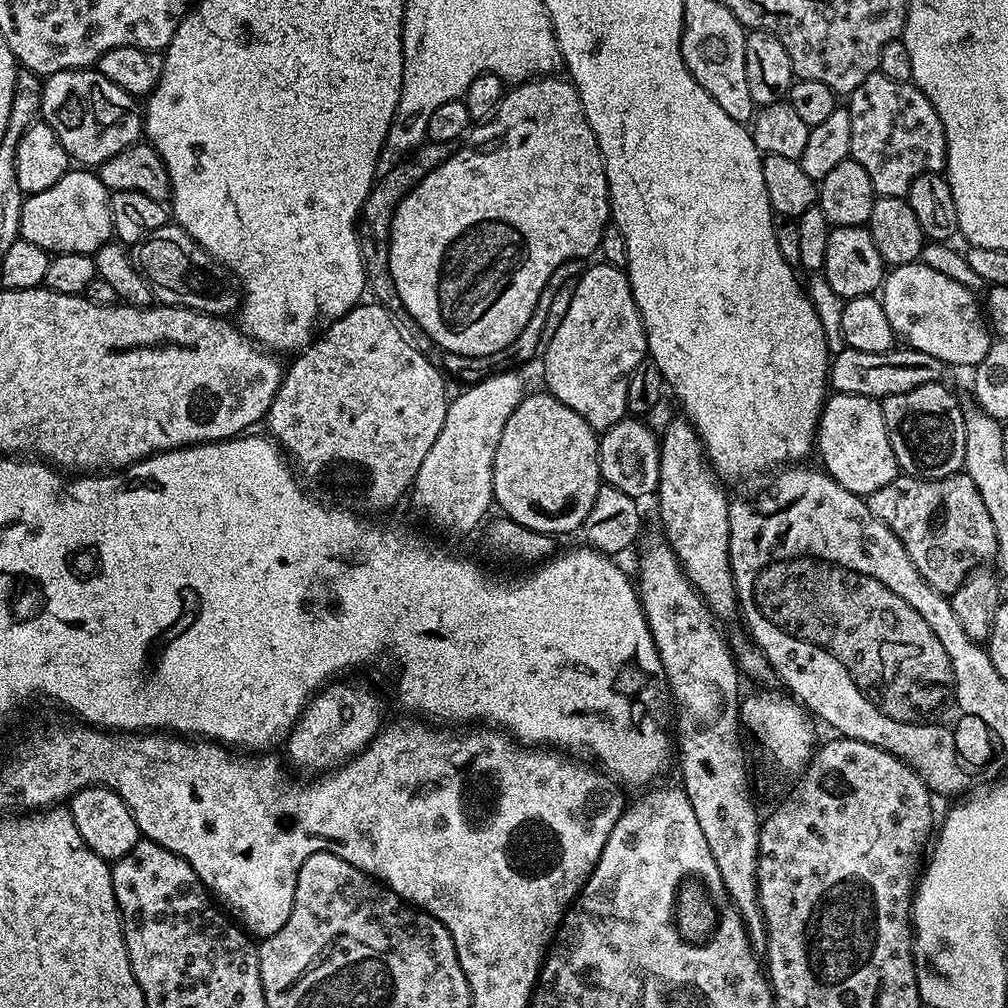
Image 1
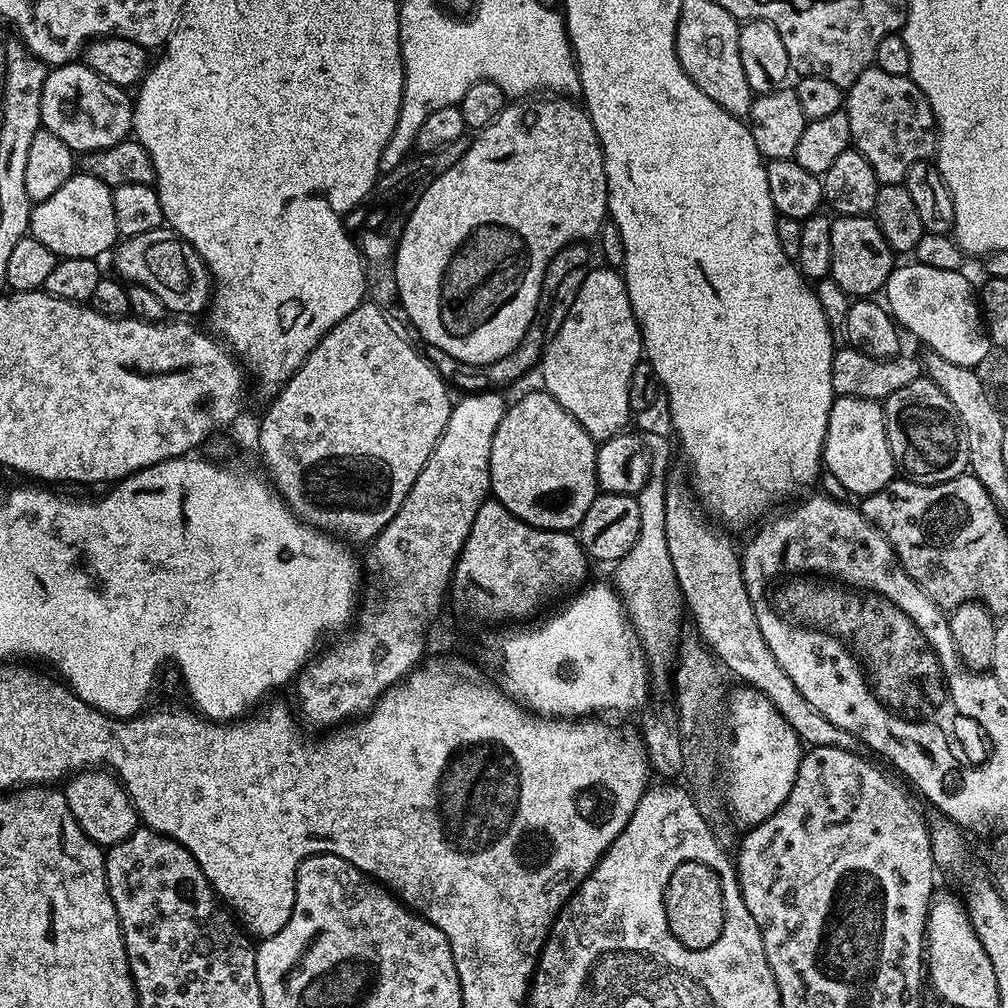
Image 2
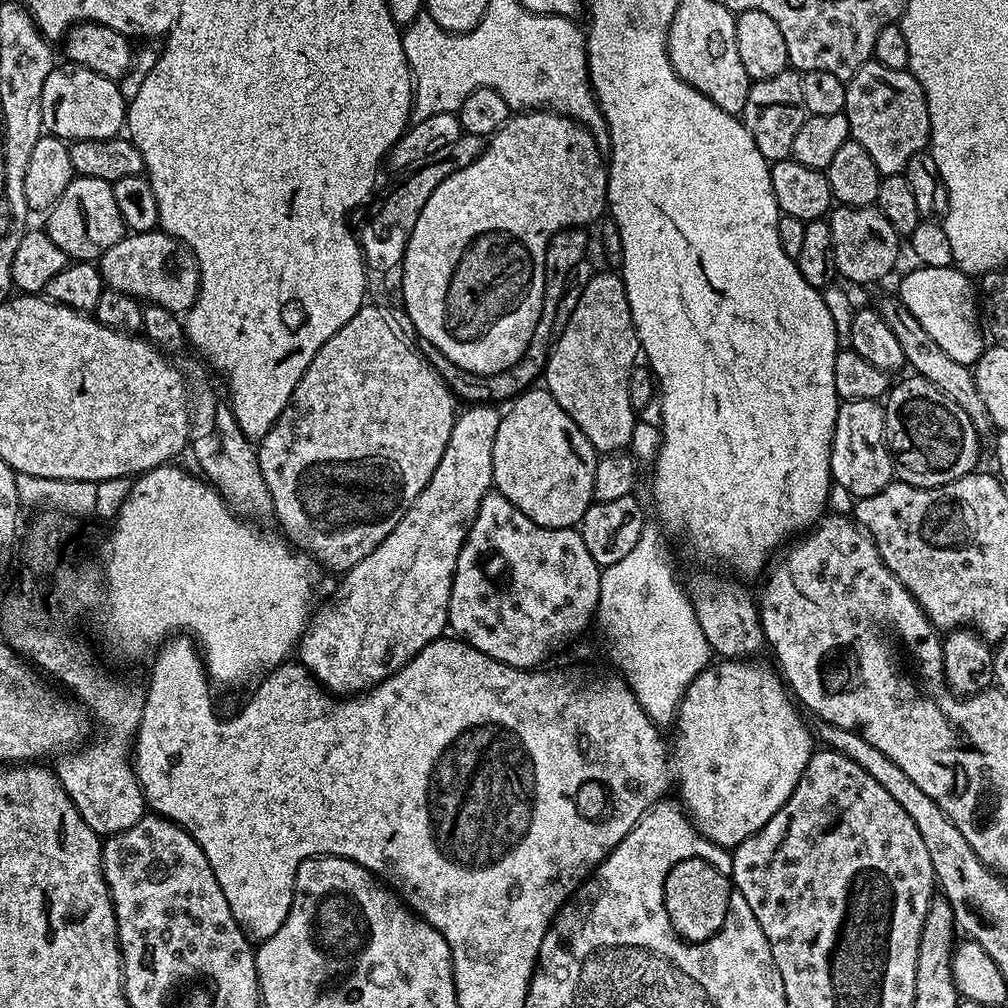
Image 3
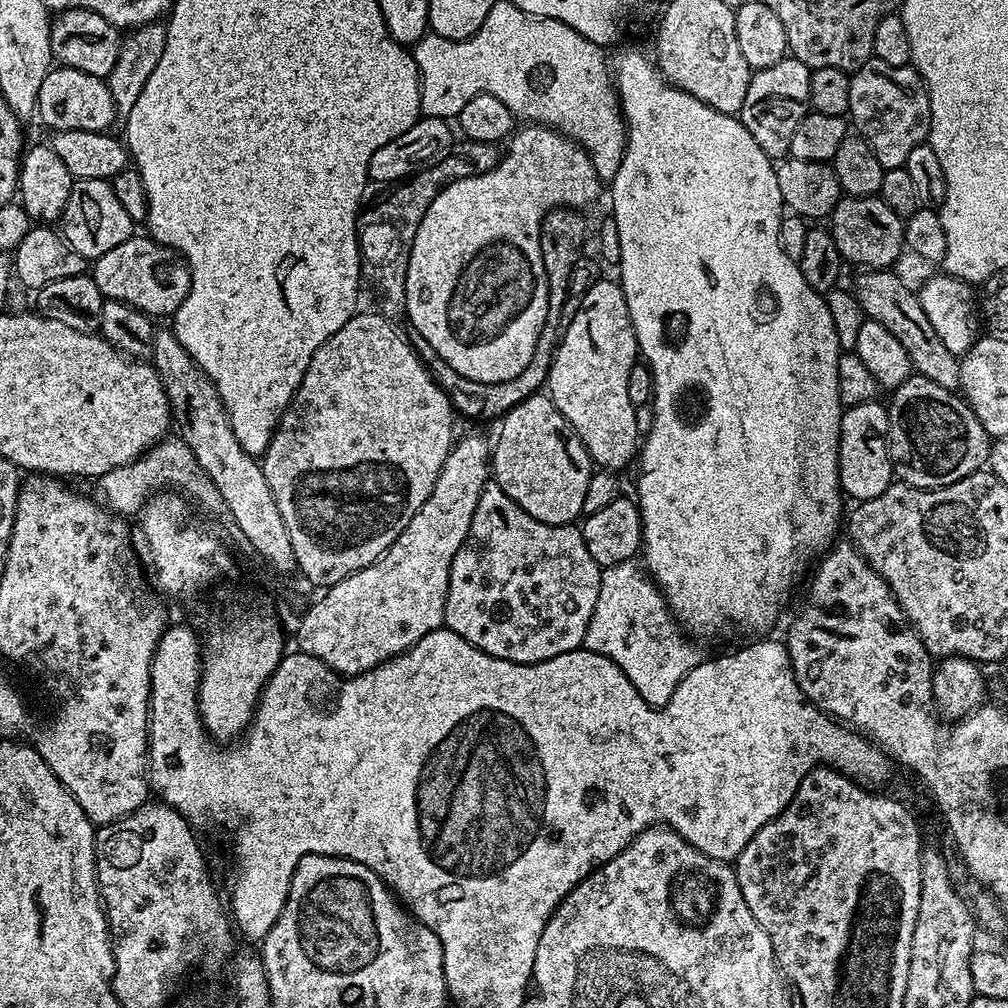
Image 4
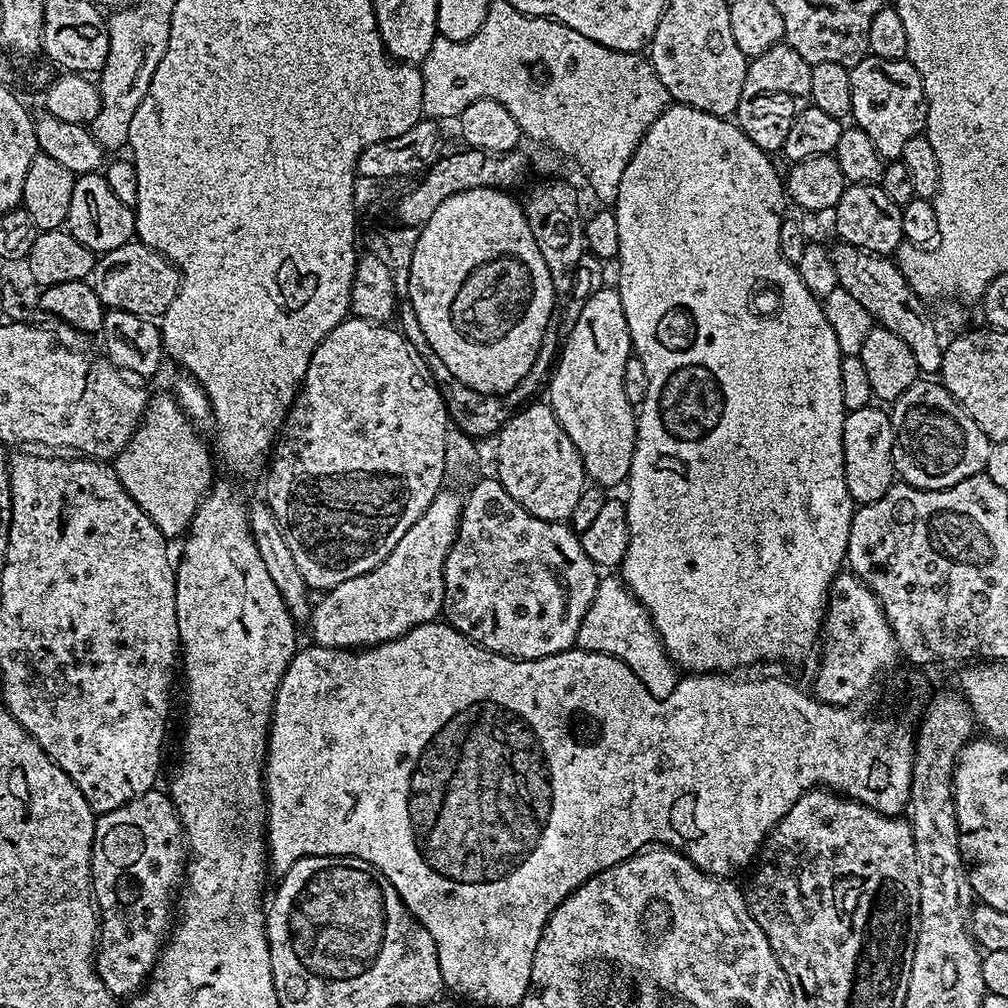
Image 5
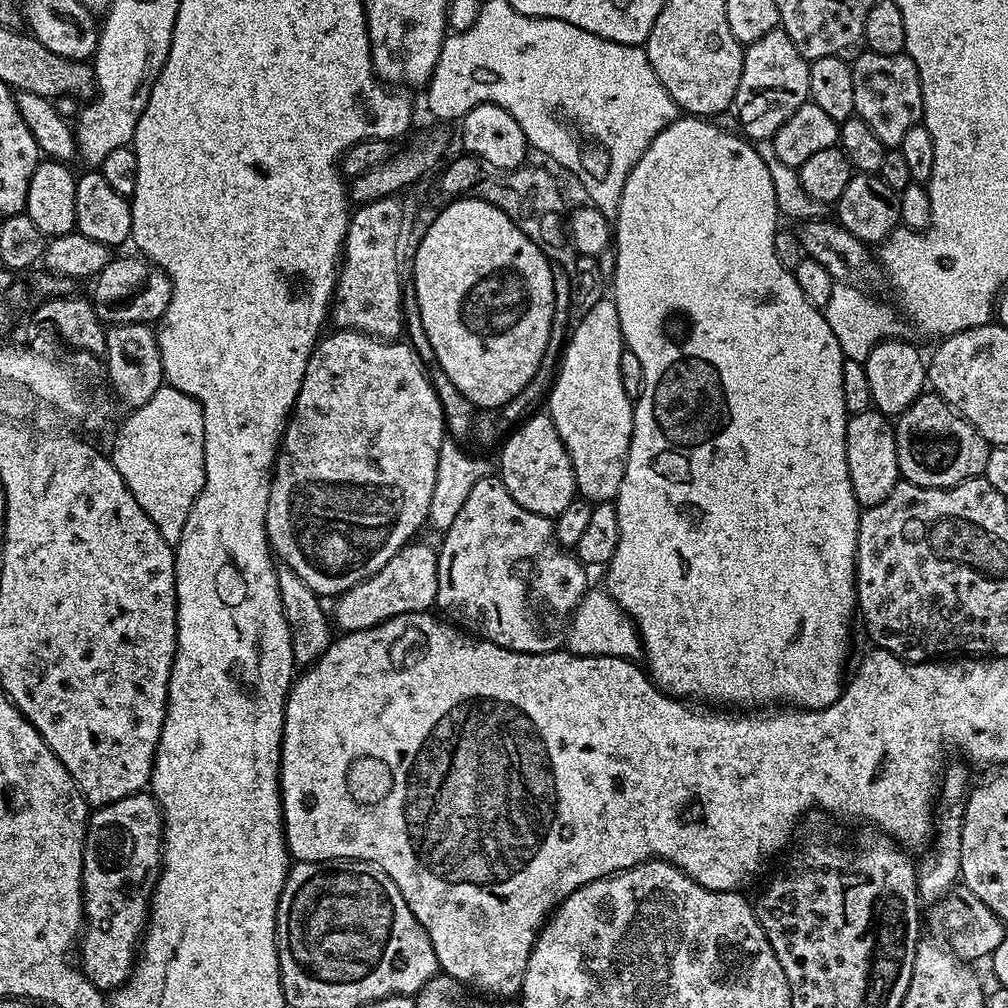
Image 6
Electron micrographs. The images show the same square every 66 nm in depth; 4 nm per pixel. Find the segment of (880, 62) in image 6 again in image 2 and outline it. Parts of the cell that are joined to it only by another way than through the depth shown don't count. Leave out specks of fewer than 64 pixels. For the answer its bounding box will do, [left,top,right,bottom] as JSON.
[842,66,936,184]

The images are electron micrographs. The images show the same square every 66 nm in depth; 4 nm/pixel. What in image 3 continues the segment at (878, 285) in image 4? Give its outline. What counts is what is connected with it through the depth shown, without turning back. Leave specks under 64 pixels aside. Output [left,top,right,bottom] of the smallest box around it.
[878,294,994,437]

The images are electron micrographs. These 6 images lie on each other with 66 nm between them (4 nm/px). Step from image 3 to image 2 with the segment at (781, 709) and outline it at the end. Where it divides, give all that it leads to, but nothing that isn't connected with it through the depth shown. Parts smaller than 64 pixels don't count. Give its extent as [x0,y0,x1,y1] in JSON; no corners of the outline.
[724,686,802,826]

